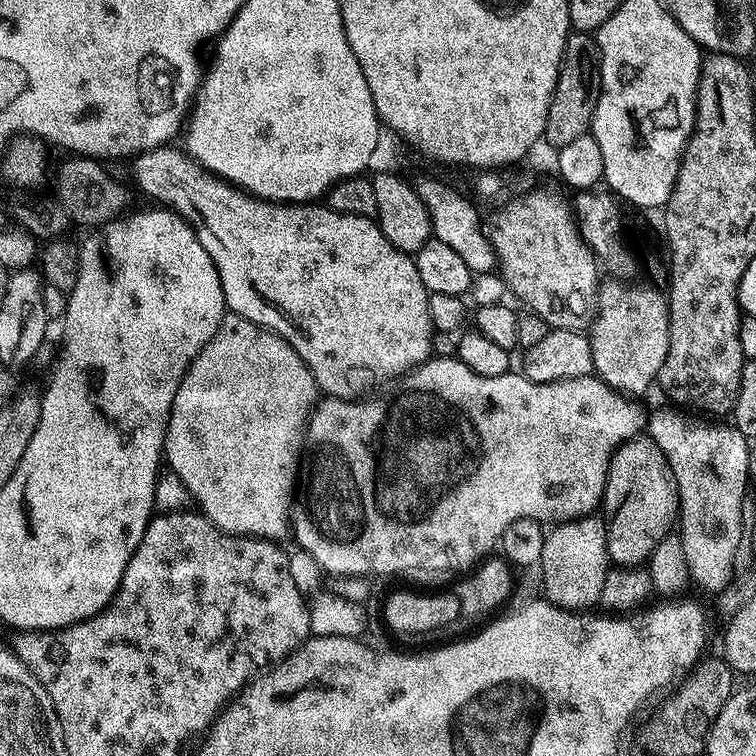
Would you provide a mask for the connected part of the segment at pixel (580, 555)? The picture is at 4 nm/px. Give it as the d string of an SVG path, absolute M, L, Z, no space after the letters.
M596 514L568 520L549 527L544 540L538 567L542 570L542 592L548 603L569 610L588 610L591 604L599 605L602 582L606 582L610 567L605 521Z

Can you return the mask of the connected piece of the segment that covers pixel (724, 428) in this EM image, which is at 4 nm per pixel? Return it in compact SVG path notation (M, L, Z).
M665 406L647 419L649 439L666 454L678 483L678 535L689 579L704 590L720 593L734 576L736 550L742 533L744 494L749 487L749 439L735 425Z

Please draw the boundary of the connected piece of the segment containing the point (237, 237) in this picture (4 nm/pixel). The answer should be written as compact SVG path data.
M165 146L140 153L135 157L131 170L135 187L140 187L152 199L152 202L179 214L196 231L198 242L202 242L202 250L206 250L210 262L214 262L214 266L218 270L227 311L255 324L260 324L264 328L271 328L277 336L283 338L298 354L298 358L302 358L306 362L310 374L316 379L317 389L325 397L337 400L356 400L363 397L360 395L370 391L375 384L384 384L387 380L394 379L395 376L403 377L412 369L419 368L425 360L433 355L434 329L431 312L428 309L430 294L426 290L426 286L422 286L422 278L418 278L418 266L415 259L409 253L395 248L386 238L386 234L382 234L379 224L373 217L342 214L320 202L287 204L261 199L251 192L221 179L220 176L213 175L193 156L189 156L187 151L180 149L179 152L176 146Z

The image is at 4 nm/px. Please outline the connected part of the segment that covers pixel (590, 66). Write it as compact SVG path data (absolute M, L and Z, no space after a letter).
M573 31L564 47L558 82L554 86L550 110L546 114L543 135L546 144L548 140L552 150L558 150L569 142L574 142L574 138L589 135L599 97L600 51L596 45L596 37L586 32Z

